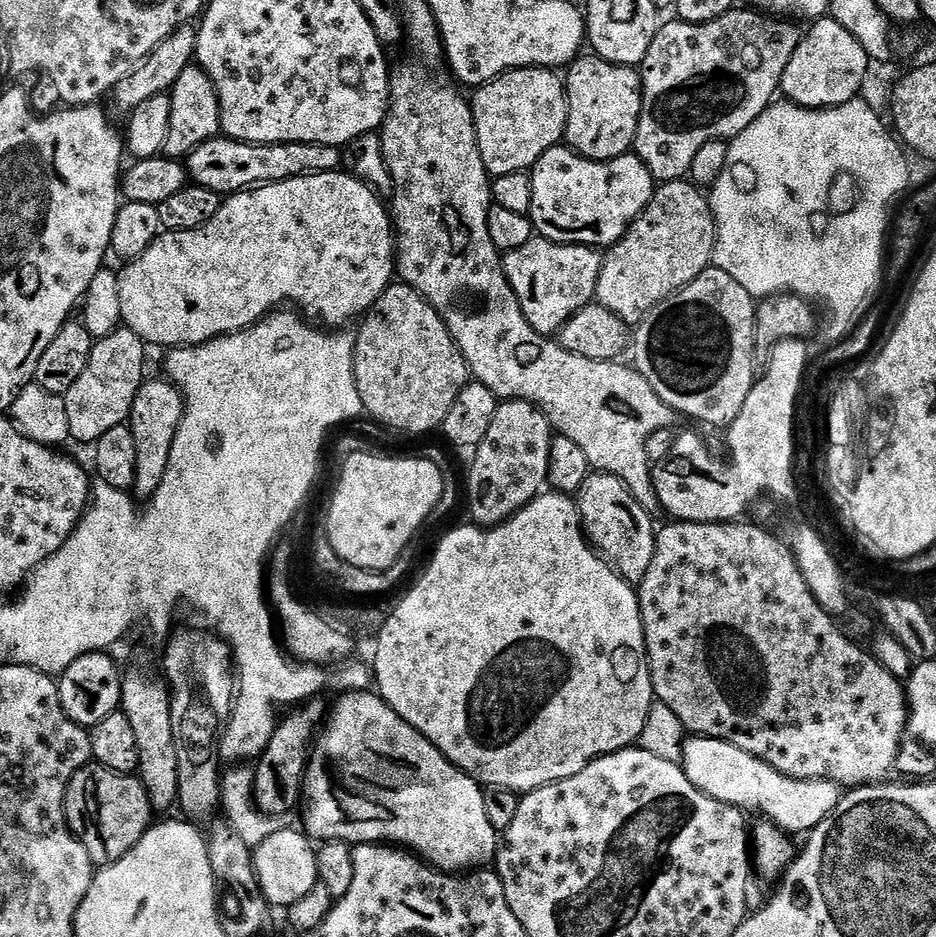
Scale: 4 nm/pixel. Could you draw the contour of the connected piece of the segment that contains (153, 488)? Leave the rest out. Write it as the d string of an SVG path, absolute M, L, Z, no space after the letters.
M167 378L145 379L144 385L138 390L138 398L134 398L130 417L134 450L136 451L134 492L137 497L151 498L158 490L168 469L174 434L183 420L184 398L180 395L179 388Z

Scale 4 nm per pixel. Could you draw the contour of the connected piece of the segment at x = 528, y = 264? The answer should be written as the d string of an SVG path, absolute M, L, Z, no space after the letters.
M533 238L526 246L507 253L502 263L518 302L524 308L524 317L533 330L552 338L575 312L593 303L602 256L597 249L586 248L583 244L556 244L552 240Z

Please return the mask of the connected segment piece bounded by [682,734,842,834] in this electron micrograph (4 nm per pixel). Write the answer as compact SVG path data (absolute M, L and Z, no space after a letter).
M692 734L685 739L682 767L686 778L690 778L690 782L710 798L723 804L733 804L741 810L757 808L765 821L777 824L789 834L811 833L828 819L842 795L841 785L833 780L799 780L783 776L766 762L746 754L746 750L738 750L738 746L730 742L709 736Z

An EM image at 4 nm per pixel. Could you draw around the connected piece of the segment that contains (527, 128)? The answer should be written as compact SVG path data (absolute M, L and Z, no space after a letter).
M524 72L509 80L498 80L476 92L480 92L476 96L476 104L480 107L479 145L489 161L509 156L520 164L531 165L557 141L558 131L565 129L564 115L570 112L565 89L562 82L560 84L548 72Z

